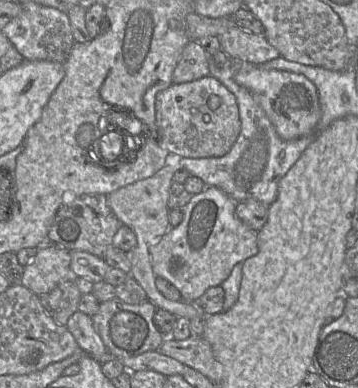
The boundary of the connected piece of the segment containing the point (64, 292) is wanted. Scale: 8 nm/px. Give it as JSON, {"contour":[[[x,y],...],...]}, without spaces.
{"contour":[[[69,278],[50,292],[38,296],[42,306],[54,322],[66,326],[70,316],[78,310],[81,295],[73,278]]]}

